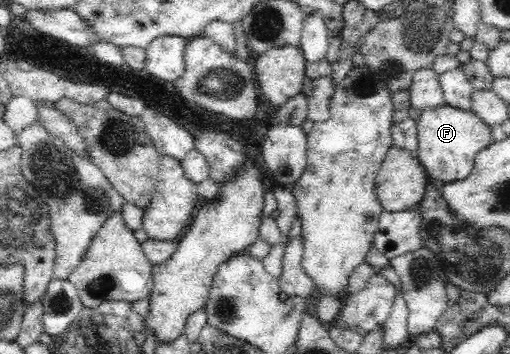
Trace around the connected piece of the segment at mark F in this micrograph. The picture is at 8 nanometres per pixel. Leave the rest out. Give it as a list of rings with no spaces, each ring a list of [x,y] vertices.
[[[443,105],[436,110],[423,111],[416,120],[418,159],[429,179],[443,183],[461,181],[471,174],[475,155],[493,142],[491,127],[485,125],[471,110]]]

